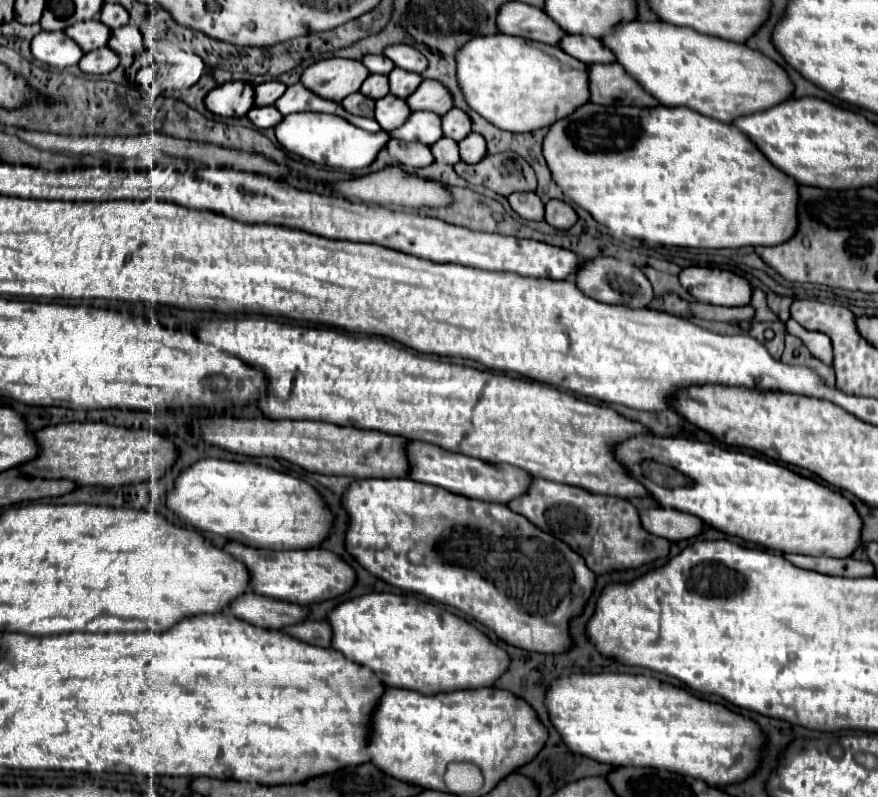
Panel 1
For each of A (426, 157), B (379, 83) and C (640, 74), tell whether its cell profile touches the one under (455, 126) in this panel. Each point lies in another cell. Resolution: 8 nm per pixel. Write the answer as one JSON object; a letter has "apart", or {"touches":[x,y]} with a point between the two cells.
{"A":"apart","B":"apart","C":"apart"}

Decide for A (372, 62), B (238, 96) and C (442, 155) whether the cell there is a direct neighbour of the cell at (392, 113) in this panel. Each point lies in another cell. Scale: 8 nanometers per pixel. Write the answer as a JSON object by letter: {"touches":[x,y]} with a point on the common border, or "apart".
{"A":"apart","B":"apart","C":"apart"}

